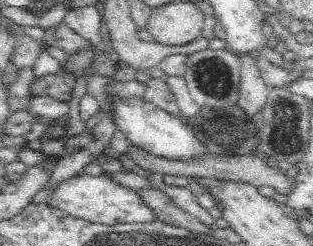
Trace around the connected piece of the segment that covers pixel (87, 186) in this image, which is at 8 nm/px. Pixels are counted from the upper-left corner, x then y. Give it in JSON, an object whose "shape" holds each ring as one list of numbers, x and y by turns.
{"shape":[[106,174,75,175,61,182,54,182,53,193,49,195,45,203,73,217,93,223,102,223,103,225,145,223,156,219,153,211,141,202,136,190,122,186]]}

